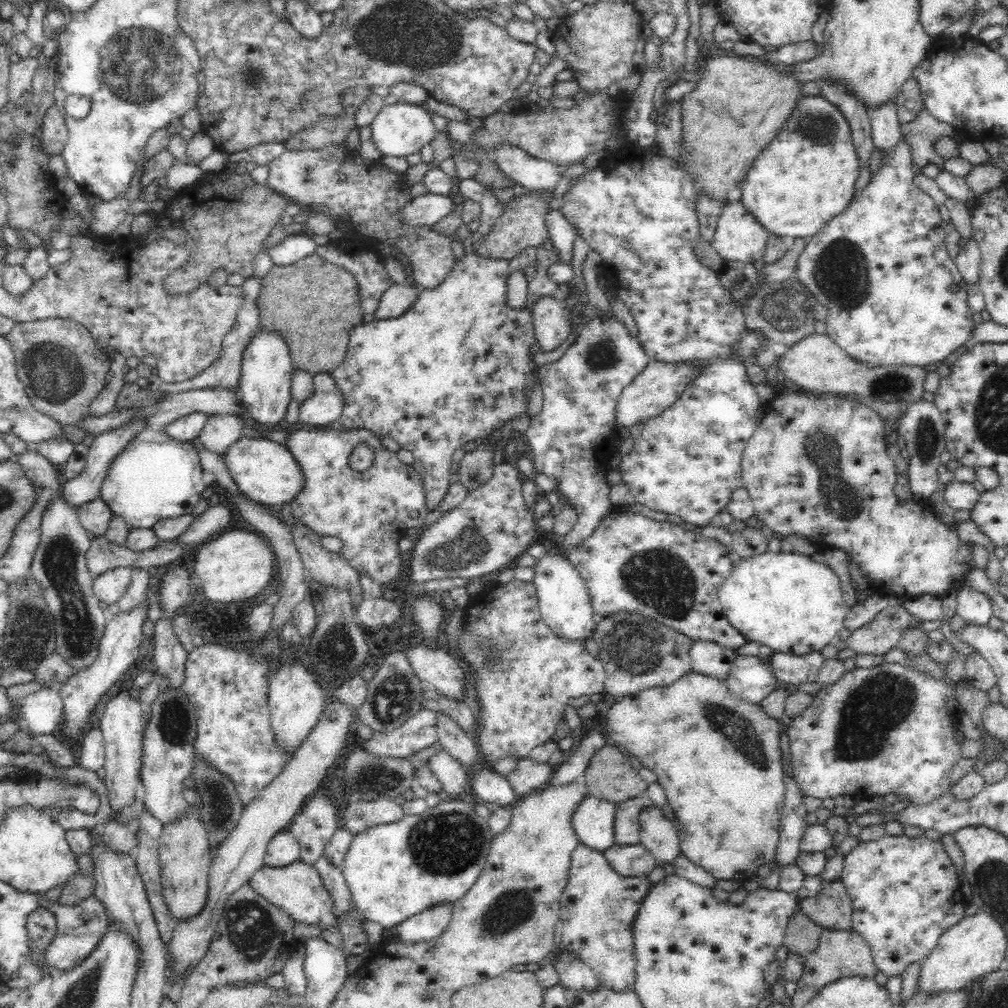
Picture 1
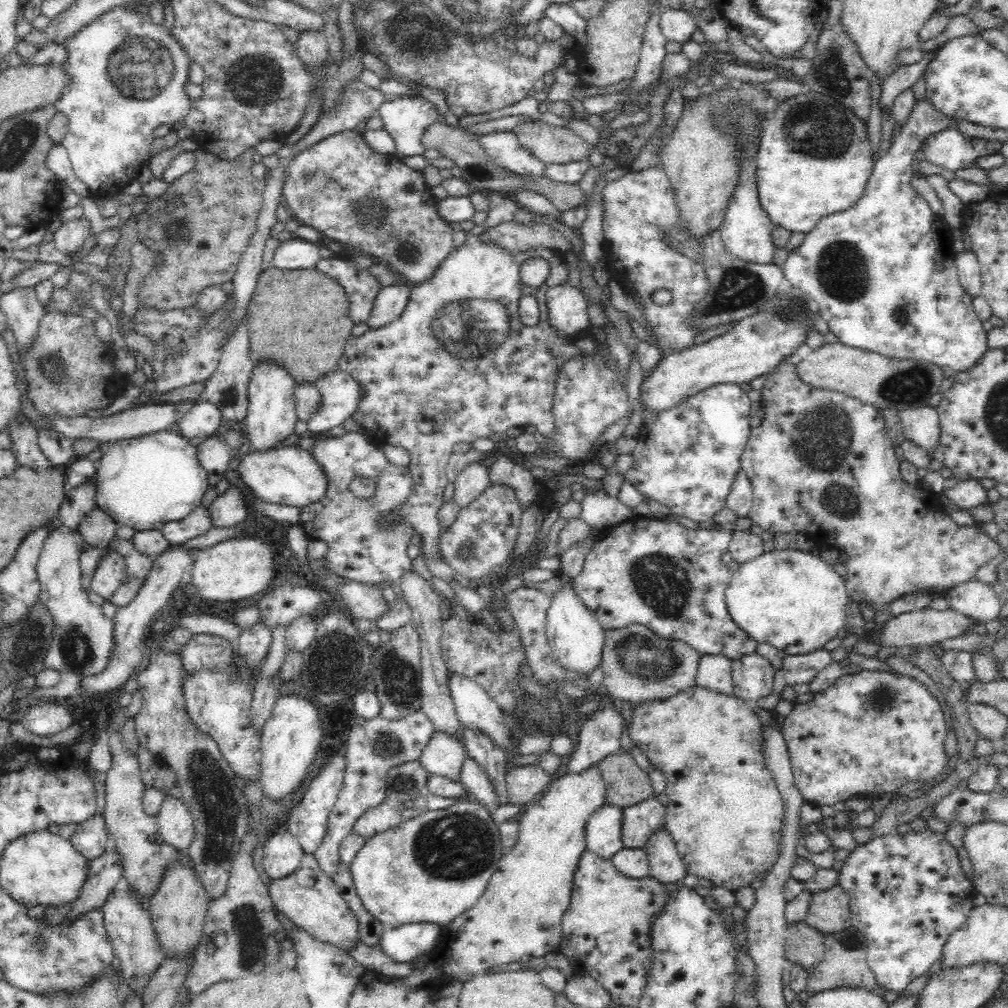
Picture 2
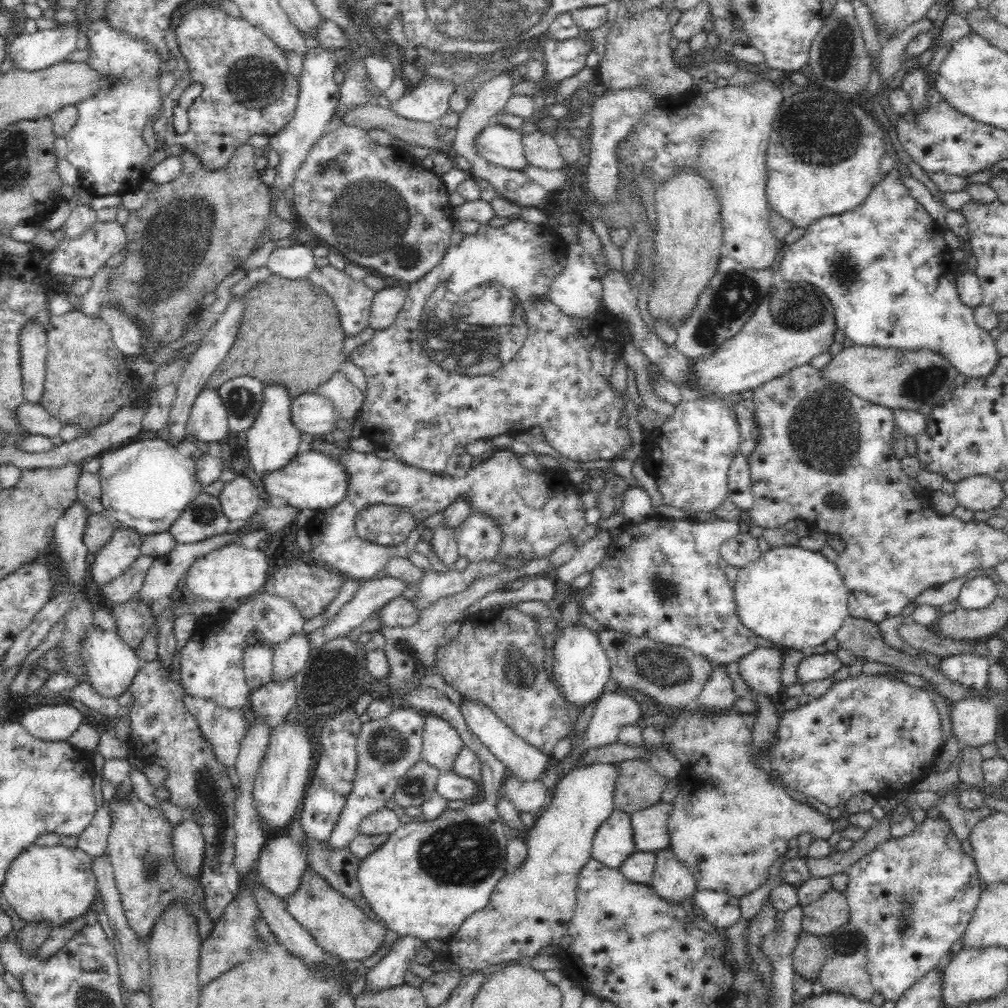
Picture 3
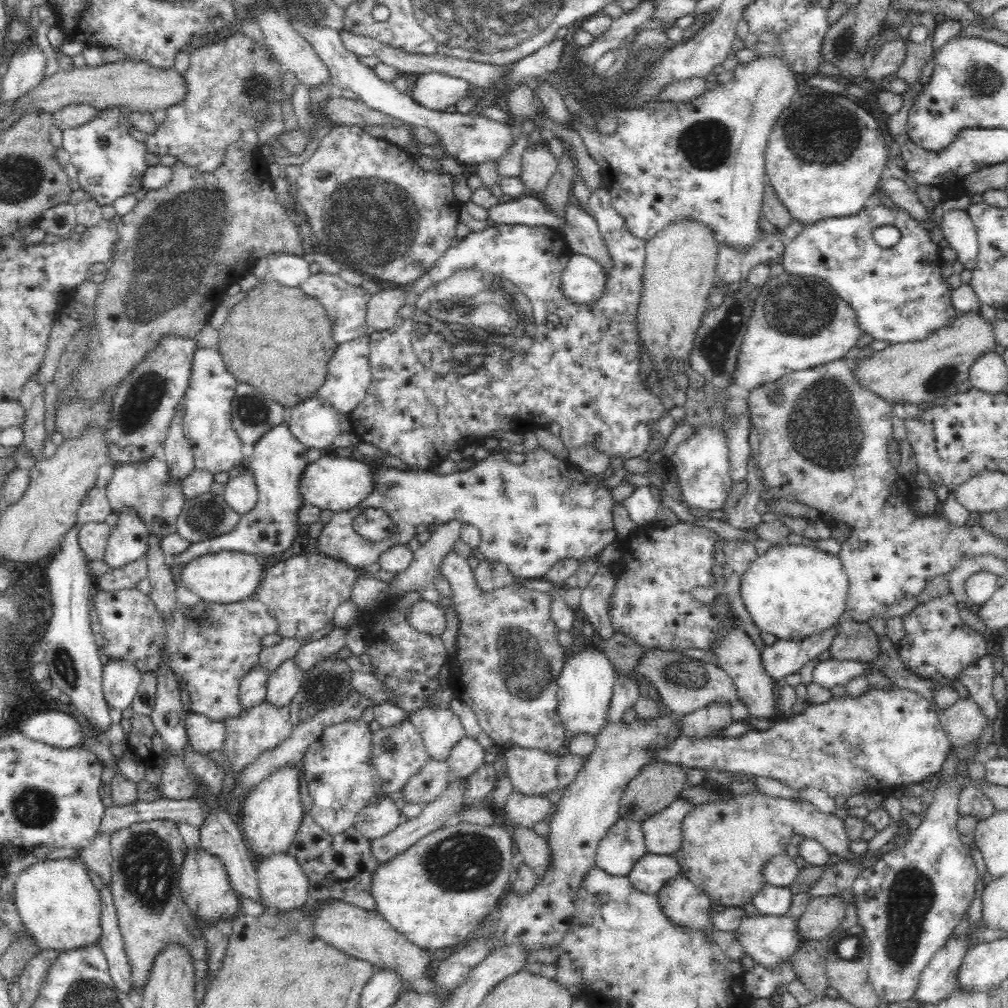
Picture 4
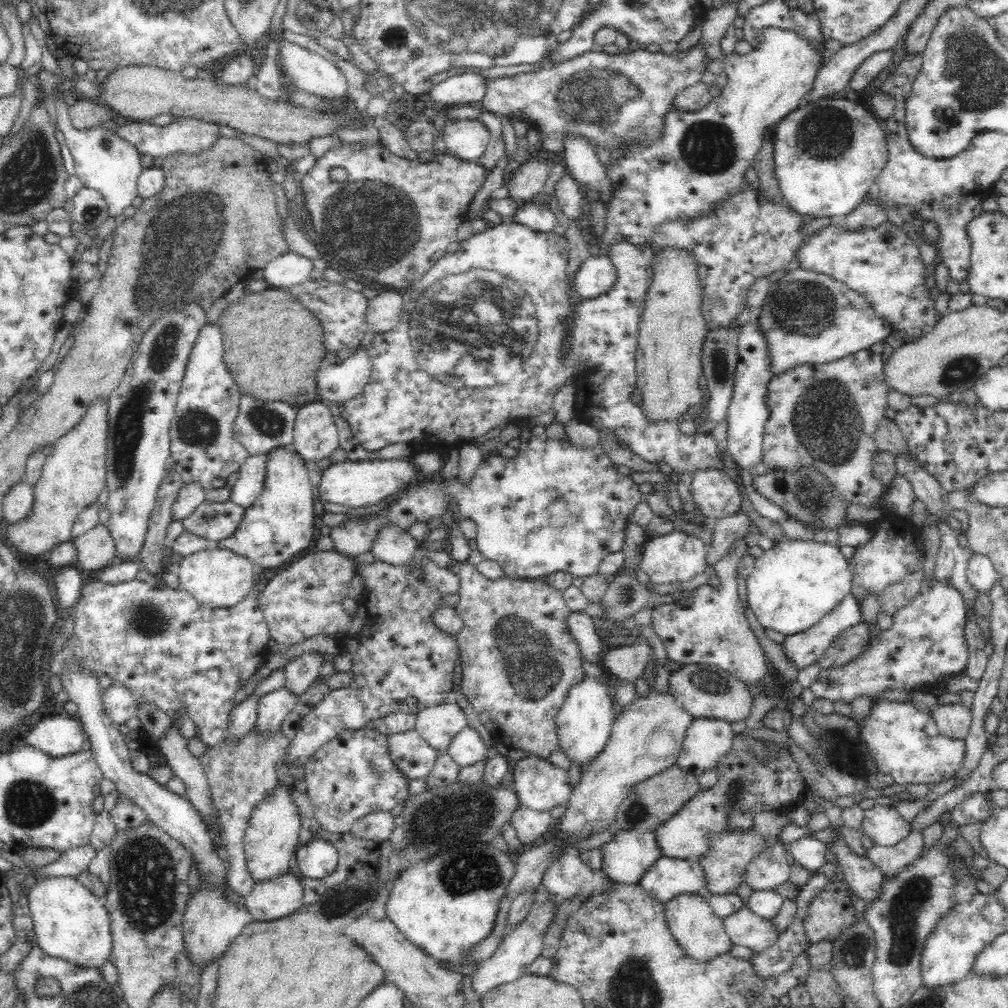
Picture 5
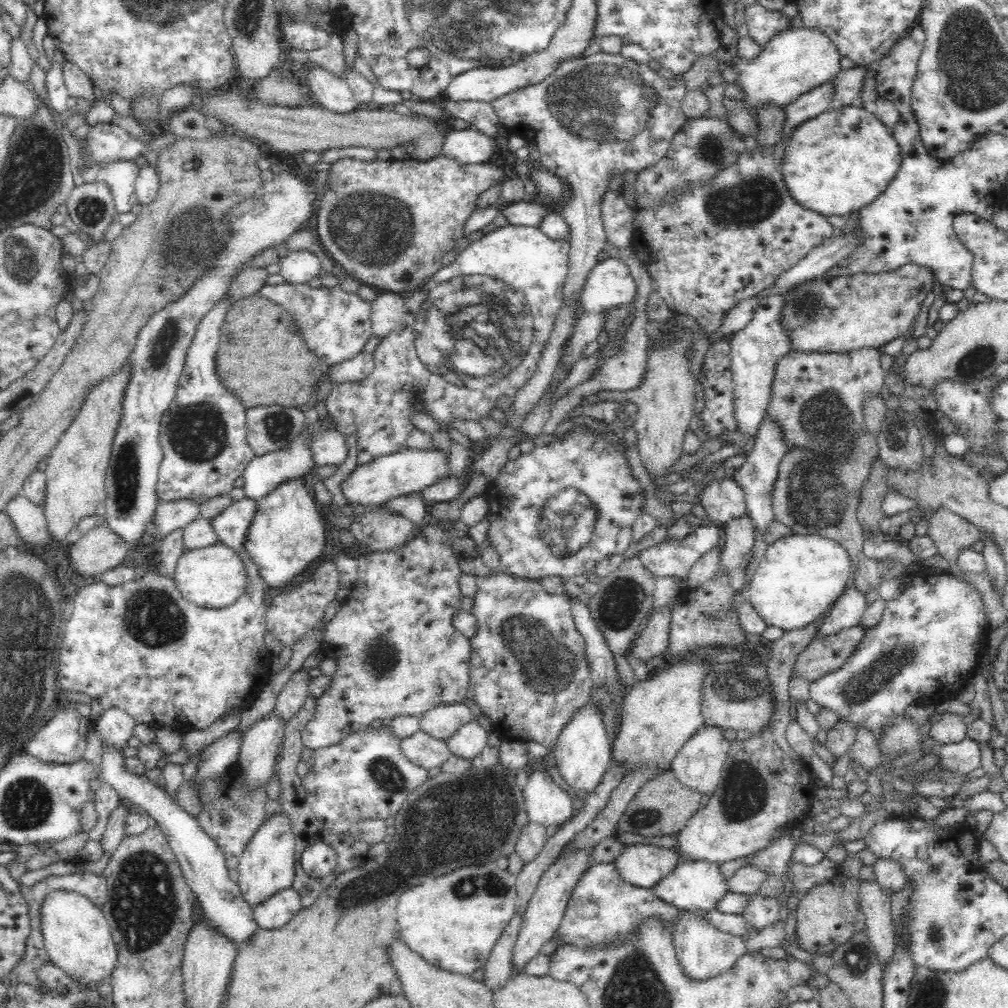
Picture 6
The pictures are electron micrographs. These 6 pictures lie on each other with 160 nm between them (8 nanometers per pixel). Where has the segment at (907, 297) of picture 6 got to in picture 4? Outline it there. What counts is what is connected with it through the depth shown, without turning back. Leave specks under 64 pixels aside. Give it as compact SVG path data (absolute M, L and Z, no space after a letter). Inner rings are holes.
M786 272L770 276L761 286L753 310L730 380L734 392L747 393L785 374L841 359L862 335L854 310L820 277Z

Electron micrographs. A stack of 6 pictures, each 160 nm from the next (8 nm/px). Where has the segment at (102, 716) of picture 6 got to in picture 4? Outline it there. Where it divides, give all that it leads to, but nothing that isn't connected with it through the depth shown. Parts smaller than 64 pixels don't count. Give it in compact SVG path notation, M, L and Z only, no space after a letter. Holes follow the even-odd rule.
M112 658L102 664L101 673L103 697L109 708L128 708L136 696L143 673L128 661Z

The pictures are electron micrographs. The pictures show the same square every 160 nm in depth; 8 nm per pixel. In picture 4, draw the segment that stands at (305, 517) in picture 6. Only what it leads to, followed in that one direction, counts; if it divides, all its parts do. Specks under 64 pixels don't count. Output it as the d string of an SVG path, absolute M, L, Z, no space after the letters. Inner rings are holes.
M287 420L278 422L254 442L252 455L246 462L259 492L258 503L254 510L241 516L238 525L229 534L191 543L184 552L167 561L170 568L174 564L183 567L194 558L224 550L254 555L262 552L264 556L272 556L282 554L290 548L298 533L297 513L300 506L304 504L302 495L298 493L298 482L302 478L302 472L308 461L306 461L307 446L292 434Z

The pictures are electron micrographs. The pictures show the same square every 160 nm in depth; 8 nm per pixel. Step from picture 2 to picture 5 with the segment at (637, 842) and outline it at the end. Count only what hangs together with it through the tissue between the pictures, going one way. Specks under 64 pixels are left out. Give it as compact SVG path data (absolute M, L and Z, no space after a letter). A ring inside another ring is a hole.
M734 737L733 747L718 760L717 783L690 798L676 814L654 828L660 854L670 858L695 860L710 848L706 841L708 832L748 830L750 826L755 826L752 822L754 812L779 812L786 804L802 802L807 788L798 763L784 747L779 755L771 754L767 765L756 763L752 752L762 752L762 748L764 742L752 737Z

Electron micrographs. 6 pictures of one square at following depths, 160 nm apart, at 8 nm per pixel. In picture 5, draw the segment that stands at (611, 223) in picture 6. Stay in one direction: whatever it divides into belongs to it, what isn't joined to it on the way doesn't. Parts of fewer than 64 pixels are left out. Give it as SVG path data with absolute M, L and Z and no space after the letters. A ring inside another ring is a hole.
M569 134L564 136L563 165L567 174L578 183L595 188L601 196L601 202L612 198L612 183L607 178L605 166L600 163L594 148L585 136Z

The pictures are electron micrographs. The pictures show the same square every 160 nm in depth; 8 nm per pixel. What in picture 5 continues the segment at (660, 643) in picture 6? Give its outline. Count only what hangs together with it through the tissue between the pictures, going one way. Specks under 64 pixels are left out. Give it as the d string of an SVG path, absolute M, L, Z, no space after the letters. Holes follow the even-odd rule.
M638 637L630 646L612 648L603 654L602 668L611 680L634 683L638 677L642 677L651 655L653 650L648 642Z

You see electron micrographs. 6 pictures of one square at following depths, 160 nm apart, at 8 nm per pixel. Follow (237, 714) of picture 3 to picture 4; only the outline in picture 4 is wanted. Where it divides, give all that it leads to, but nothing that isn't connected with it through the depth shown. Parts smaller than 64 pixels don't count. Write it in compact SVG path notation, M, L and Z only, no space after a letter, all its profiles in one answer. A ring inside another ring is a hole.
M192 712L185 718L187 737L193 749L204 756L208 752L222 752L226 740L225 720L213 720L205 714Z

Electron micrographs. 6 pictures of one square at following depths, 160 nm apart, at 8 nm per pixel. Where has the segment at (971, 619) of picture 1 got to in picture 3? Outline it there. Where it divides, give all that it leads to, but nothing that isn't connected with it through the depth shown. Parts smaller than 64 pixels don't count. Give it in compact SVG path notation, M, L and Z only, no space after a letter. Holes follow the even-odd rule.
M988 573L984 577L967 581L956 597L956 605L966 610L982 610L993 604L997 598L997 590Z

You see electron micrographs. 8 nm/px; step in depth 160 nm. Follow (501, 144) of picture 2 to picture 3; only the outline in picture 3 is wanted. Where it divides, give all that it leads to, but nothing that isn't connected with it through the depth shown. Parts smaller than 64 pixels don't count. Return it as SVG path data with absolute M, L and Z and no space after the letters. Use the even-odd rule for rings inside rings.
M491 121L475 142L477 153L488 163L524 172L530 164L523 151L520 129Z

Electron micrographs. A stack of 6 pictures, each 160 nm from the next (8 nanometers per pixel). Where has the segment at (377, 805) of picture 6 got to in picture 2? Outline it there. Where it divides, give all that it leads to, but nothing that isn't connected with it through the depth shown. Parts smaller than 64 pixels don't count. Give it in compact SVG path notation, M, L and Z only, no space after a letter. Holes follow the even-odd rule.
M343 748L336 756L329 759L326 766L320 769L319 774L310 782L310 786L308 786L306 794L300 800L300 804L294 806L288 819L286 819L286 829L298 839L302 850L306 854L312 854L321 845L323 838L326 836L330 813L343 786L342 780L346 768L346 763L344 762L345 750Z

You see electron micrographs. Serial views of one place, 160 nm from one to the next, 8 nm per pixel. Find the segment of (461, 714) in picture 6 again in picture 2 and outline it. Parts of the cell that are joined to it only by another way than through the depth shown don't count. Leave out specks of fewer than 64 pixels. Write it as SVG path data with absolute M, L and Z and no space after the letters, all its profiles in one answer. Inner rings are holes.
M435 730L418 759L429 775L461 782L461 768L467 757L463 741L459 737L450 737Z

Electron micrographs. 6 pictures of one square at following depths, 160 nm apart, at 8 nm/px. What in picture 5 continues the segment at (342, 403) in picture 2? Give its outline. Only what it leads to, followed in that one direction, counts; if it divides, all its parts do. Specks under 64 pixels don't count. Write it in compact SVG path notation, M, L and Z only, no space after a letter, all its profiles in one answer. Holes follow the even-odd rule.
M361 344L356 346L356 350L344 359L337 360L331 353L326 353L317 370L317 391L320 398L339 405L357 397L368 384L372 367L369 352Z

